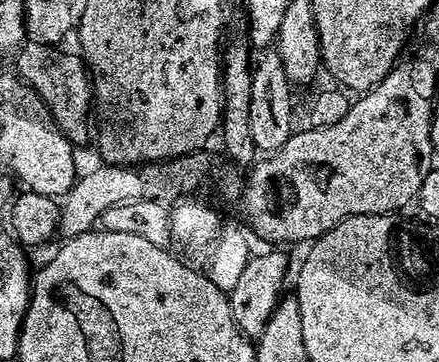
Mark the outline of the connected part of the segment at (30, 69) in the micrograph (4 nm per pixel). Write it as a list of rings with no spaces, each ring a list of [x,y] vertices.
[[[38,42],[30,43],[20,56],[20,79],[33,88],[49,107],[49,112],[55,118],[61,133],[74,146],[87,143],[93,132],[93,84],[89,81],[90,73],[82,57],[80,60],[77,56],[64,56],[61,50],[54,50]]]

